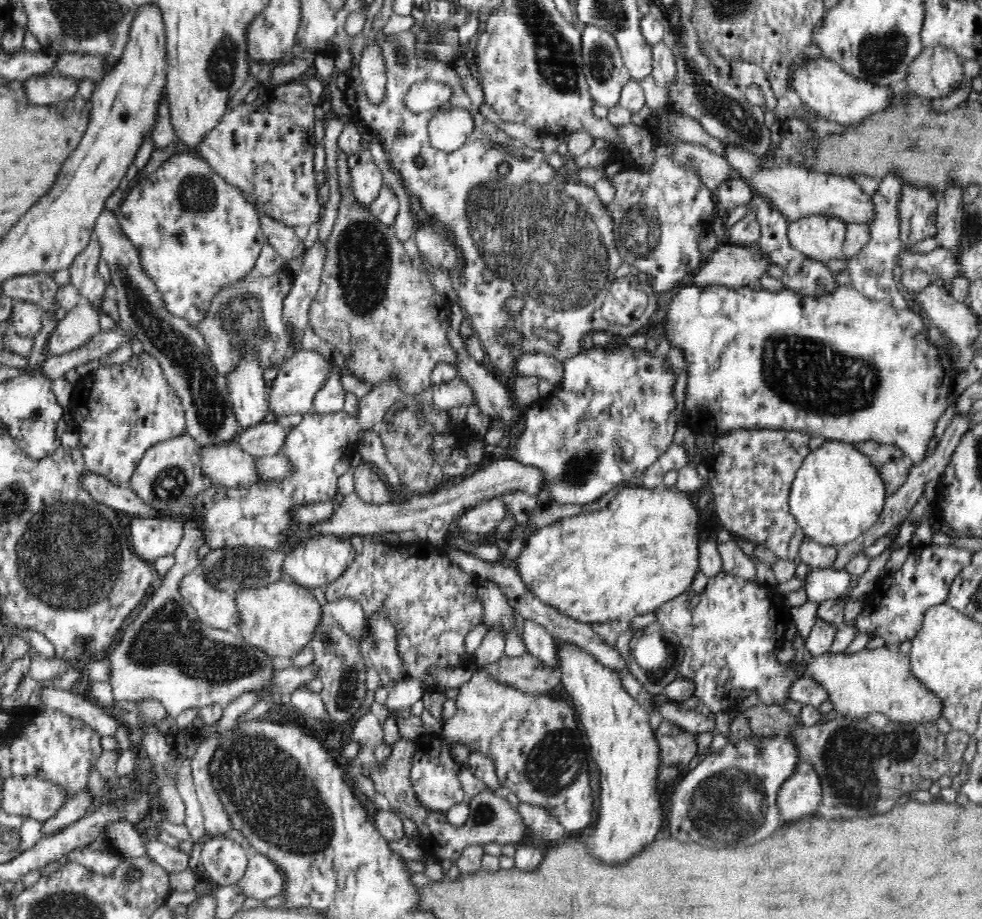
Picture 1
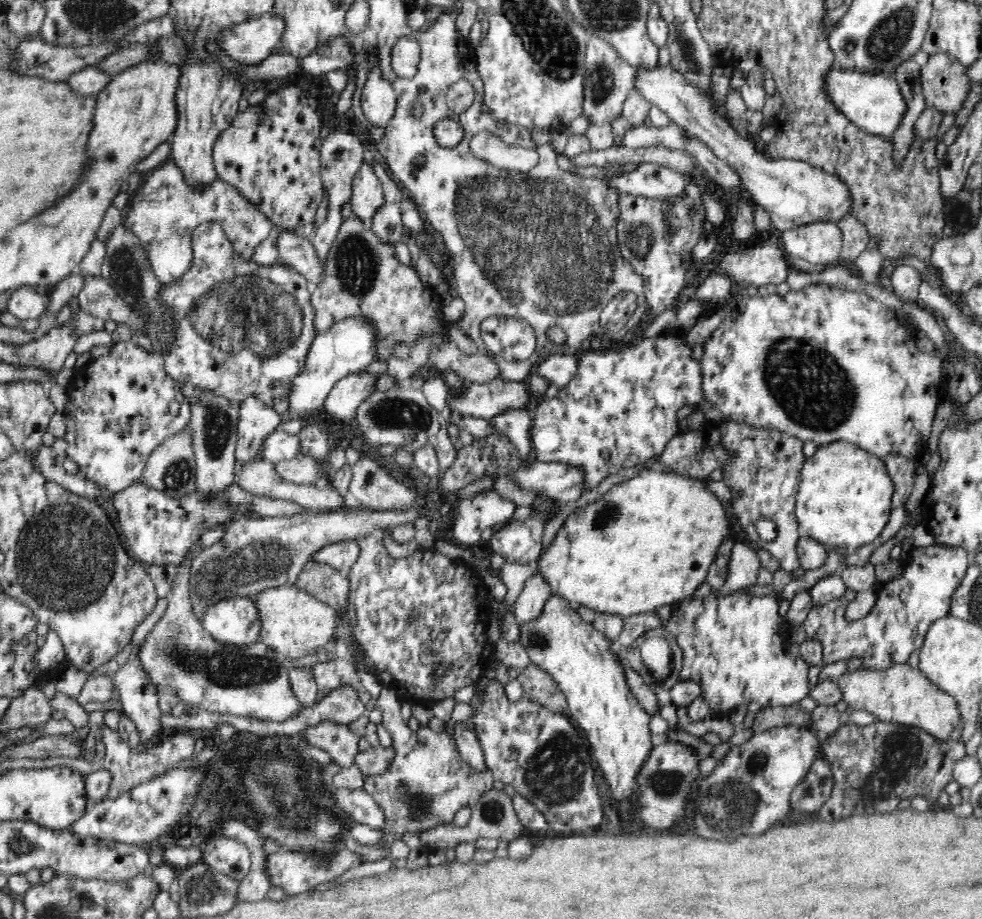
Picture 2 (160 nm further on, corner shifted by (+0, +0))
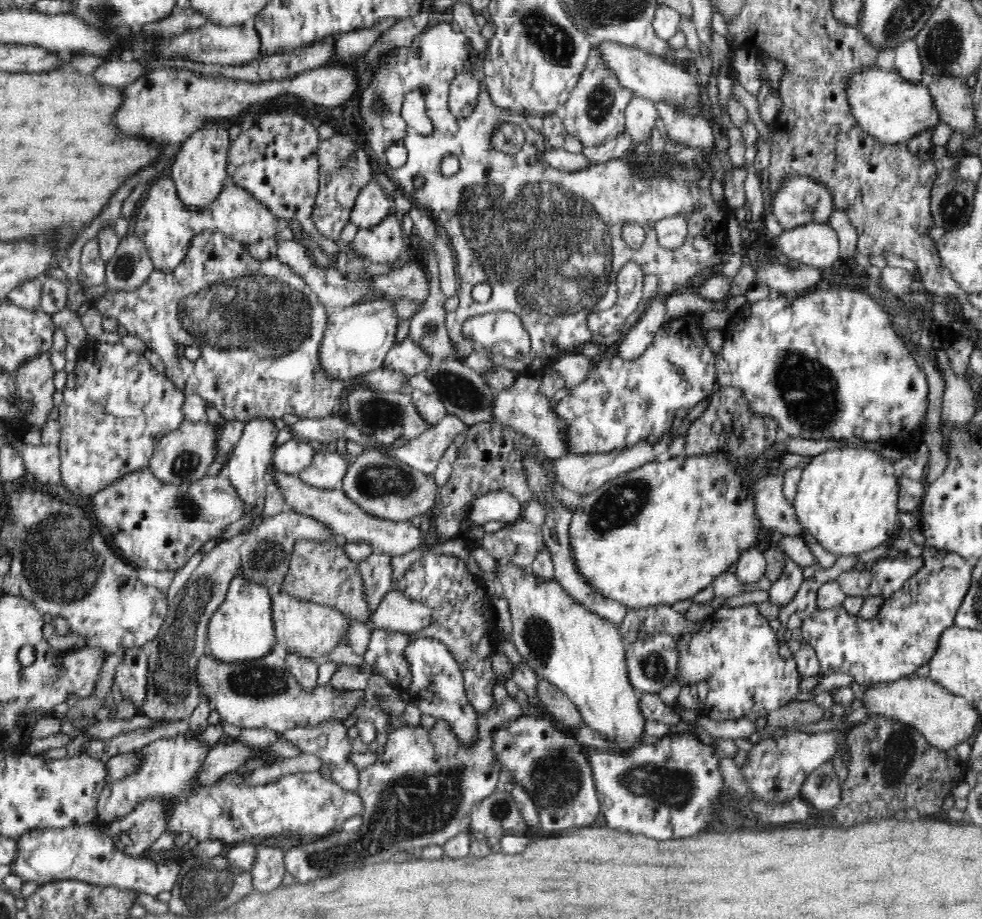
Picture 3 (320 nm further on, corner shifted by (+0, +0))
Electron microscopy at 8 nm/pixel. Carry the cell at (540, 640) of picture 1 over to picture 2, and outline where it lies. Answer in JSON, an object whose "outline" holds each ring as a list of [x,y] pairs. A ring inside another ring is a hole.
{"outline":[[[539,574],[527,578],[521,594],[514,602],[513,610],[520,624],[536,622],[542,616],[544,604],[550,598],[549,586]]]}

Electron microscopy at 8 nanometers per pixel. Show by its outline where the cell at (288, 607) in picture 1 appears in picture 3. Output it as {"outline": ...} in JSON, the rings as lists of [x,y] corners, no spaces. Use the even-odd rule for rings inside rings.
{"outline":[[[286,591],[271,592],[271,615],[275,642],[286,648],[287,654],[319,660],[337,645],[342,633],[346,633],[349,619],[334,608],[292,596]]]}

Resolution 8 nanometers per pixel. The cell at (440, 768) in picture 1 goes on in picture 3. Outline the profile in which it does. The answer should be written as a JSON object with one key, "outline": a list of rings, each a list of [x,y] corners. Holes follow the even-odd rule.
{"outline":[[[496,684],[493,695],[496,701],[496,710],[490,710],[479,716],[480,743],[474,749],[462,747],[452,733],[449,723],[442,719],[436,720],[432,728],[409,727],[407,725],[395,728],[392,723],[388,722],[386,724],[388,742],[386,742],[384,753],[377,757],[372,766],[359,771],[359,785],[356,791],[365,803],[362,828],[358,832],[337,829],[312,843],[291,847],[283,852],[285,872],[296,883],[302,884],[315,878],[328,878],[342,872],[370,866],[372,863],[388,862],[392,860],[396,852],[402,850],[408,851],[409,849],[423,848],[433,844],[442,847],[450,838],[454,838],[458,832],[468,831],[470,833],[469,815],[473,806],[484,798],[488,798],[500,786],[498,776],[502,768],[499,766],[499,762],[492,757],[490,732],[508,718],[522,716],[521,706],[515,698],[510,698],[510,695],[504,691],[504,684]]]}

